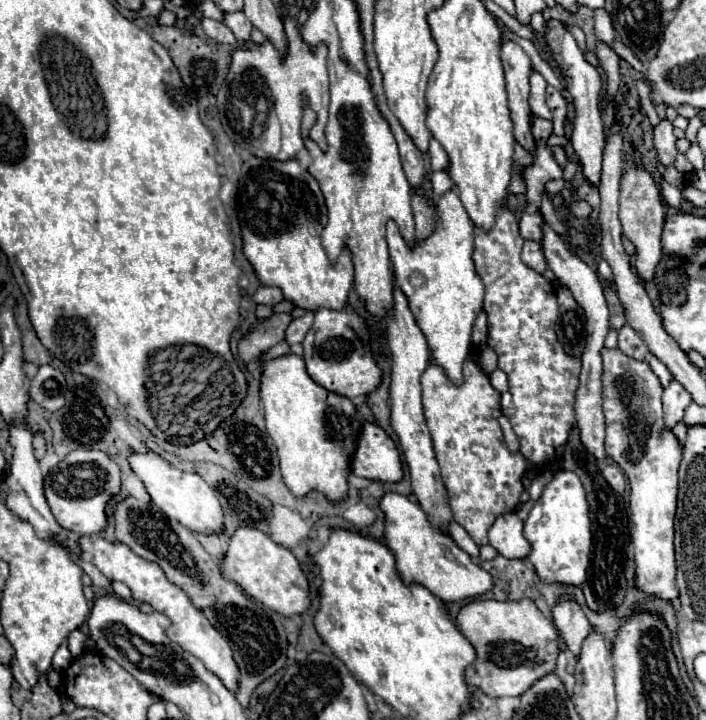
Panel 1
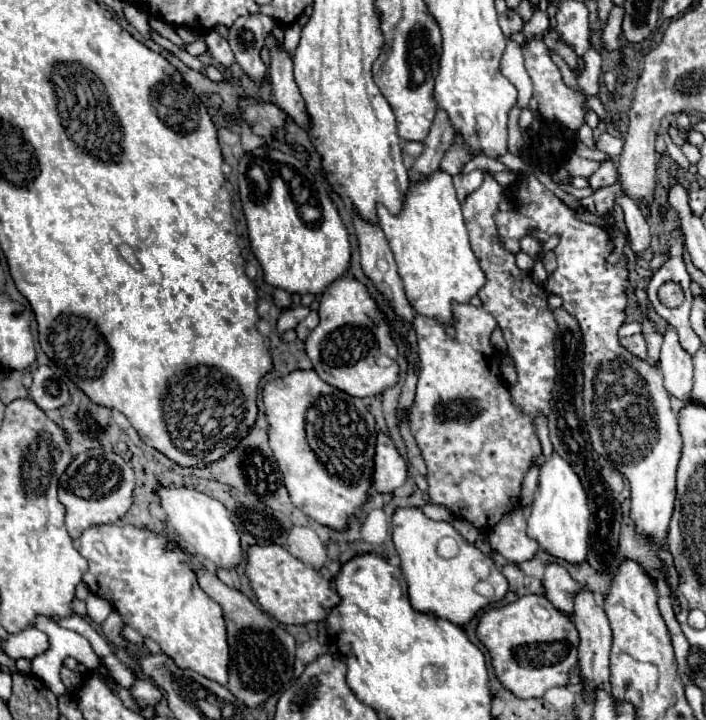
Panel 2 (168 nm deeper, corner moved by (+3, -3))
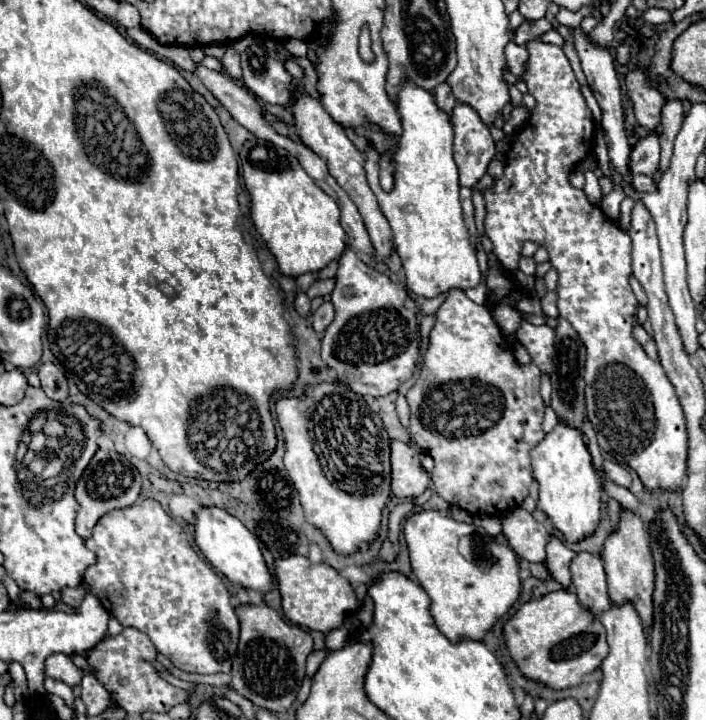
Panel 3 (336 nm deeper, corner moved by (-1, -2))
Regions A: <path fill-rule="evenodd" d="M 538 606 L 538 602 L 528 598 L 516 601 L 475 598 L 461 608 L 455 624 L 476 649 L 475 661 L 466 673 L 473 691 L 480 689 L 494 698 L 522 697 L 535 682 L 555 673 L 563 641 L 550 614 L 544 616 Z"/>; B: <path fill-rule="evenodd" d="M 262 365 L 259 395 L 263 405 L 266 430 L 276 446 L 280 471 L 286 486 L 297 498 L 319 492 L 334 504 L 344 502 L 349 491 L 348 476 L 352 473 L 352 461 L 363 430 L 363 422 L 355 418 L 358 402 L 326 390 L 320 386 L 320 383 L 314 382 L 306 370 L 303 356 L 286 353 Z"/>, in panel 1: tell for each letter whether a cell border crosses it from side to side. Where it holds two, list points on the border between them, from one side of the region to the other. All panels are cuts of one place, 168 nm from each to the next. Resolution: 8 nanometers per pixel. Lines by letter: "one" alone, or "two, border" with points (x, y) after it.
A: one
B: one

